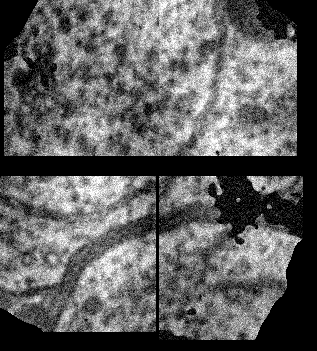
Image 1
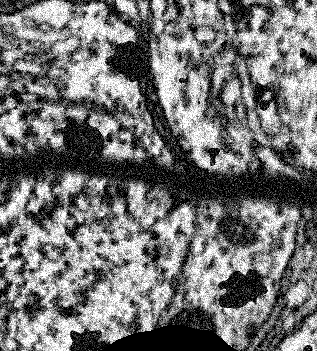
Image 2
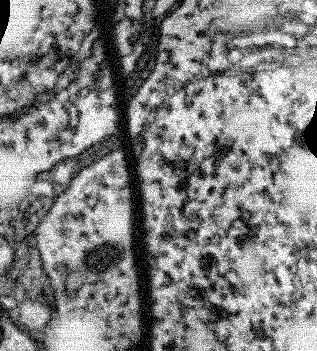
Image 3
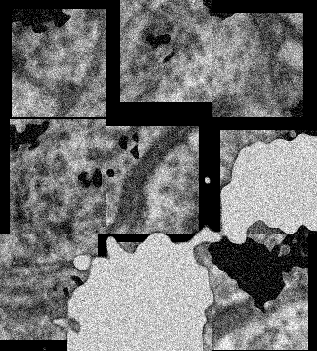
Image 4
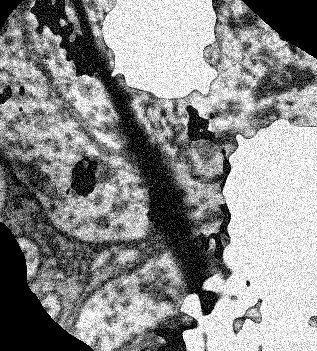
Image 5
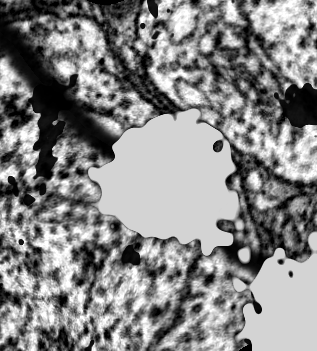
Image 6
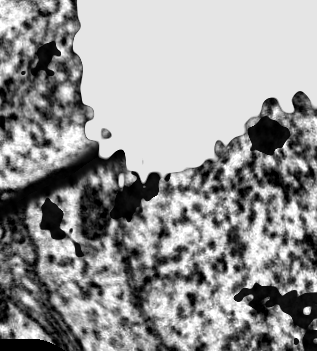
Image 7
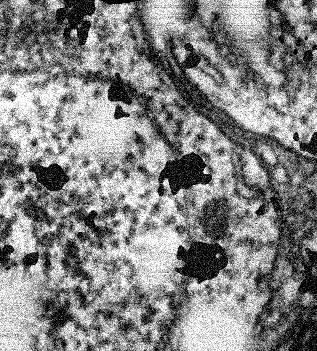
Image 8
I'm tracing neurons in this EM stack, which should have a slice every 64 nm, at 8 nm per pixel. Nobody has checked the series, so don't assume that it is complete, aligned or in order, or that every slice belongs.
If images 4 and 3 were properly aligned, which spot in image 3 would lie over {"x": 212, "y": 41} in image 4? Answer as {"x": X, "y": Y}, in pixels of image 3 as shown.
{"x": 118, "y": 322}

